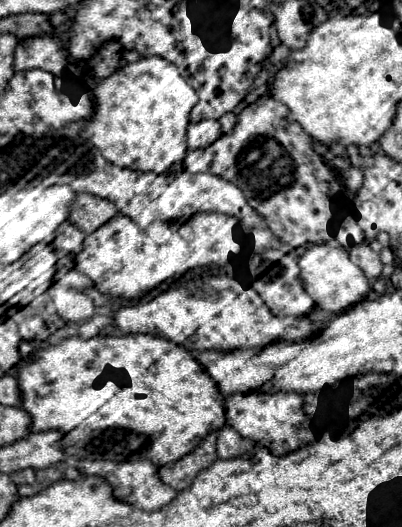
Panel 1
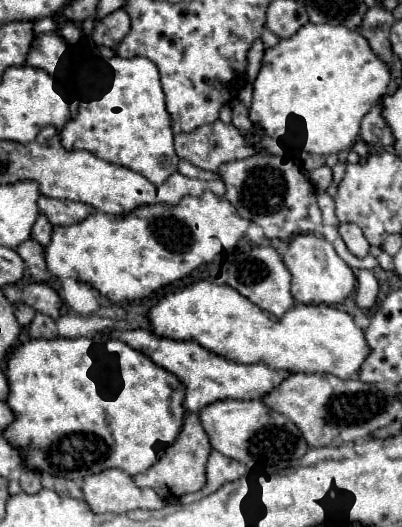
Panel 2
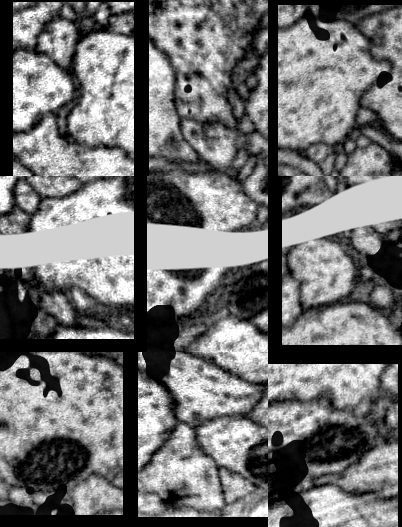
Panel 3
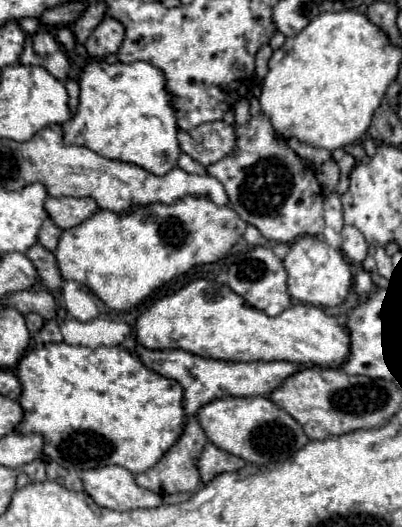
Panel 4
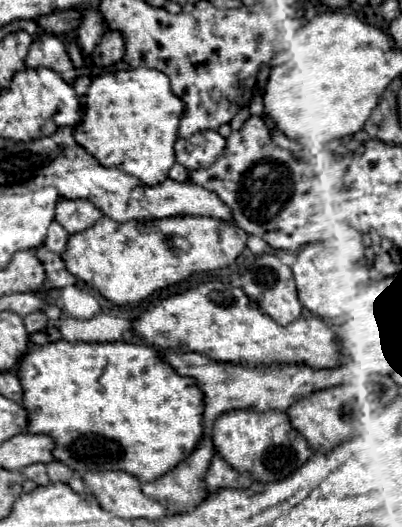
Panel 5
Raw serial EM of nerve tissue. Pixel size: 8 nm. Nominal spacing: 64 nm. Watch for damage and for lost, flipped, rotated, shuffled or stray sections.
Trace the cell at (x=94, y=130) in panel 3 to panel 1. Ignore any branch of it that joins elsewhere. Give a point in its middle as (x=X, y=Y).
(x=145, y=121)

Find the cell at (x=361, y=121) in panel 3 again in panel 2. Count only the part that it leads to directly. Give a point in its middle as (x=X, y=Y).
(x=375, y=132)

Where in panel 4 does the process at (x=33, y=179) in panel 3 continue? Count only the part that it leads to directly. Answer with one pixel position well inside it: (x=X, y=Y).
(x=68, y=212)

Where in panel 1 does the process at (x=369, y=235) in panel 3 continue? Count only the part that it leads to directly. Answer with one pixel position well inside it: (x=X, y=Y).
(x=368, y=260)

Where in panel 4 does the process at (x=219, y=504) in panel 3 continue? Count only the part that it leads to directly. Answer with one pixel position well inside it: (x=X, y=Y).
(x=176, y=474)

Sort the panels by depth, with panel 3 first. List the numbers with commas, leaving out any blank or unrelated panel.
3, 2, 4, 5, 1

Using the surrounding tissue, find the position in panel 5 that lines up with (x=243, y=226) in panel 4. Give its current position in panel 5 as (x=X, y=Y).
(x=244, y=234)

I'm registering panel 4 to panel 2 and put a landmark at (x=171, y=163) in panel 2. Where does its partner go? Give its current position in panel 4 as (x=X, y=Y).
(x=171, y=159)

